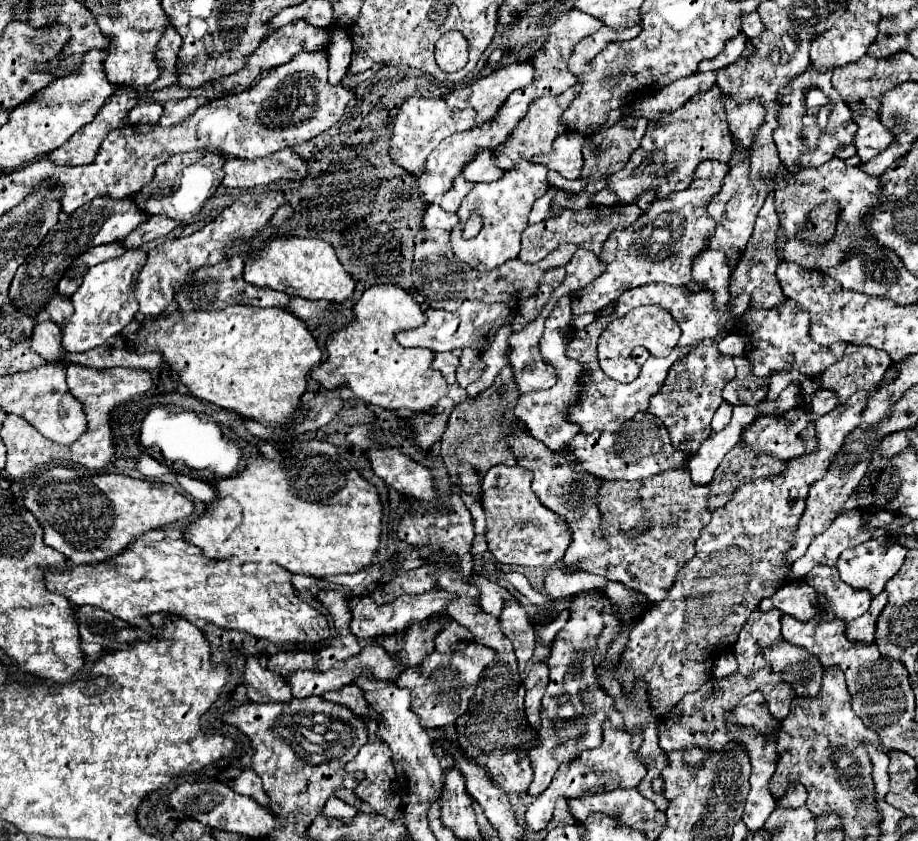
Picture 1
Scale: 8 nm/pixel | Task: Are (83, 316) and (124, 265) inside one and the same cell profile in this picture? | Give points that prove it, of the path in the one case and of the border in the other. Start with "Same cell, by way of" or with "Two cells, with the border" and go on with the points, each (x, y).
Same cell, by way of (99, 301), (111, 278)

